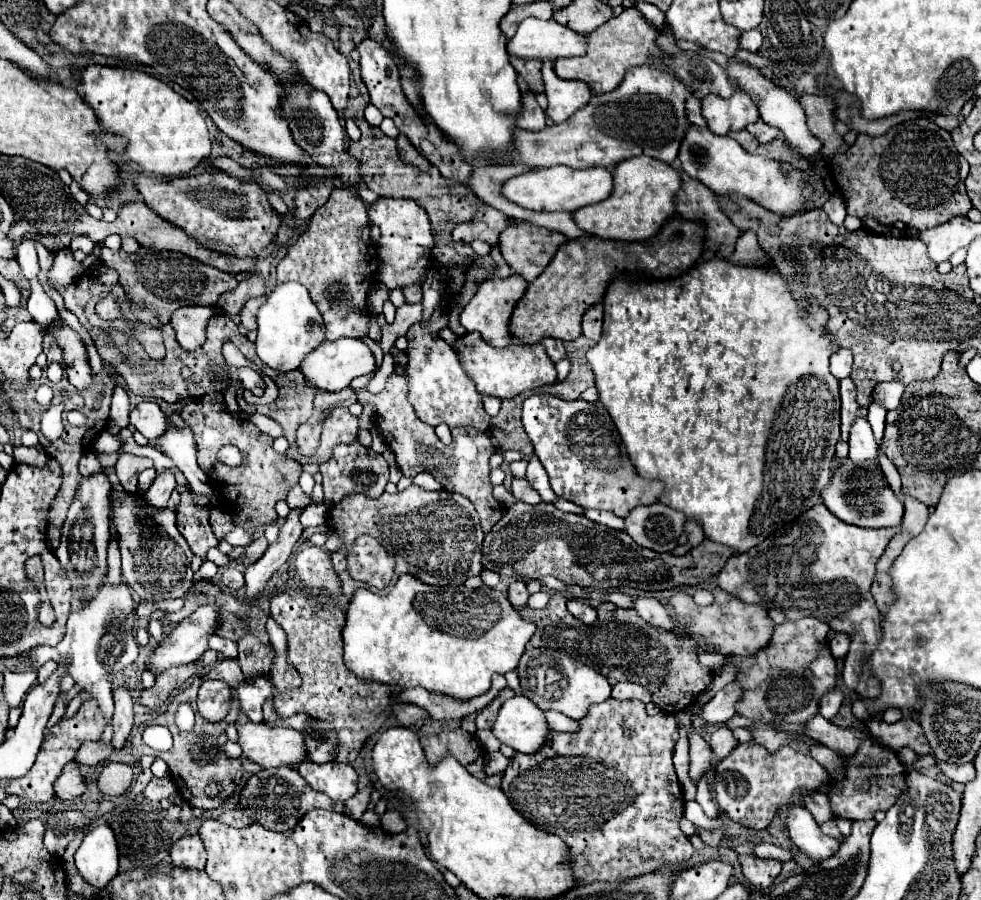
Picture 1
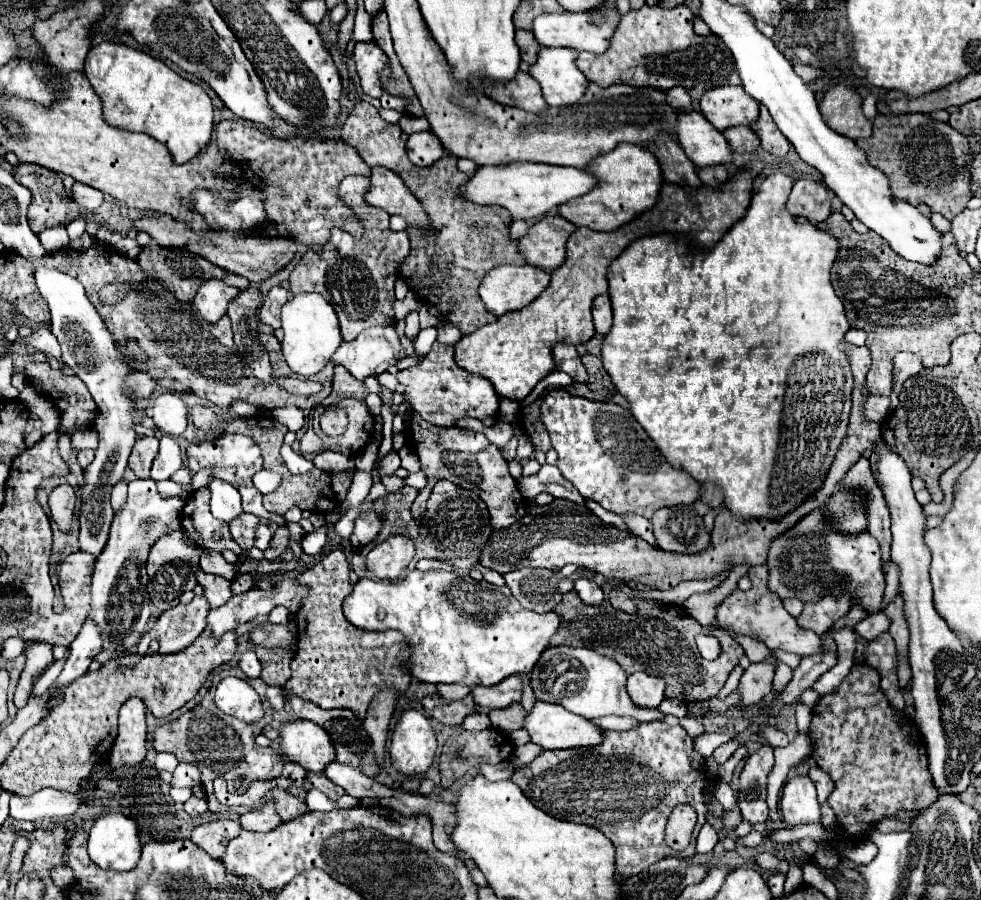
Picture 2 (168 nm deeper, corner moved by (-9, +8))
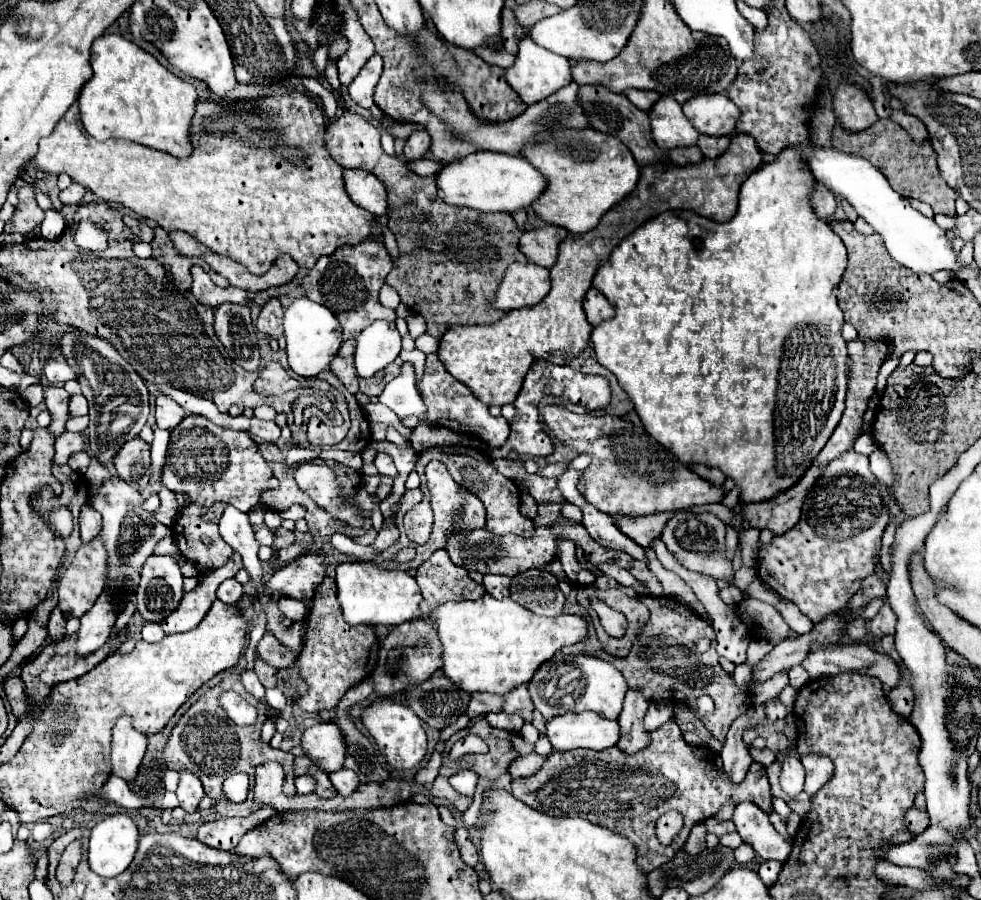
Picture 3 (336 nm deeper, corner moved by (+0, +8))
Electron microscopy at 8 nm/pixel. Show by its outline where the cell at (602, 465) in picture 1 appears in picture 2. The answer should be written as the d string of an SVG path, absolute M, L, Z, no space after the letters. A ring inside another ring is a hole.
M553 388L541 398L541 422L559 454L561 474L583 498L601 504L609 512L651 518L663 506L693 504L703 494L703 486L695 478L675 470L665 460L633 414L613 402L591 402L563 388Z

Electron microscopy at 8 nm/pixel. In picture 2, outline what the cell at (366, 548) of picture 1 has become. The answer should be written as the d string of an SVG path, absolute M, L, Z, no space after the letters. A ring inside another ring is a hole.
M391 536L383 544L377 544L367 556L367 568L379 580L397 580L415 556L411 538Z

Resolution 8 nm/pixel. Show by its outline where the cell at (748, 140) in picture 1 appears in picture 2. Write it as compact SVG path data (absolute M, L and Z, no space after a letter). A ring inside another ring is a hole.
M733 126L725 130L723 136L727 136L731 150L737 154L749 154L759 148L759 138L755 138L755 132L751 132L749 126Z

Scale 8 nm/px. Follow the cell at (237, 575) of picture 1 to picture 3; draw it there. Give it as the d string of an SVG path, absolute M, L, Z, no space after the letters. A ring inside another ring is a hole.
M228 578L218 586L218 600L226 602L226 604L234 604L234 600L240 600L240 596L244 594L242 584L236 578Z

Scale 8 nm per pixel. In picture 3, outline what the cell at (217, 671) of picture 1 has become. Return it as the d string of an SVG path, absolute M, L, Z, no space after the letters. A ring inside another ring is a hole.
M228 672L228 676L224 676L224 680L218 686L210 688L204 696L200 696L182 714L182 718L178 720L178 724L172 728L172 732L168 736L168 742L164 746L164 762L166 762L166 766L170 766L172 770L186 768L186 770L194 772L200 778L206 796L210 796L214 800L222 800L224 798L224 794L222 794L222 782L228 776L232 776L236 772L246 772L248 776L254 776L256 766L260 766L266 760L282 760L284 762L286 778L292 782L296 778L294 772L292 772L292 760L294 760L294 756L290 752L276 750L270 744L264 744L260 740L260 728L262 728L262 724L268 718L268 714L266 714L268 708L264 706L264 702L254 698L252 704L258 708L258 720L256 720L256 724L250 726L250 728L238 728L226 716L226 712L222 712L222 708L218 708L218 700L216 698L218 698L220 690L238 690L238 694L242 694L248 700L248 692L244 690L244 686L240 682L238 672Z

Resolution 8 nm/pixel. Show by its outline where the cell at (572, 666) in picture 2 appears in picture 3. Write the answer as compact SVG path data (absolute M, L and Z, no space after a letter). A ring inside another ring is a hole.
M570 656L568 660L548 660L528 682L528 690L534 702L534 708L542 712L544 718L560 716L566 712L584 712L592 710L604 718L616 720L622 712L622 696L626 694L624 676L606 660L596 656Z

